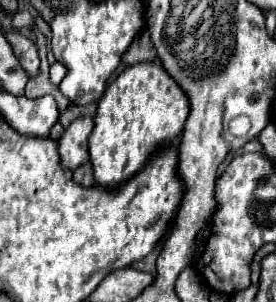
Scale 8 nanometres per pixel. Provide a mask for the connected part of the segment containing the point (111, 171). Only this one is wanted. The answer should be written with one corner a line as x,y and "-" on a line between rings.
136,63
136,65
126,67
116,77
116,81
108,85
108,89
96,109
94,129
88,139
94,181
106,189
116,189
118,185
124,185
128,179
132,179
138,171
144,169
144,165
150,161
152,153
156,153
164,145
172,145
178,141
178,137
182,133
182,125
186,123
188,111
190,111
190,105
186,105
186,93
182,93
182,89
178,89
178,85
174,85
174,79
162,69
162,65

